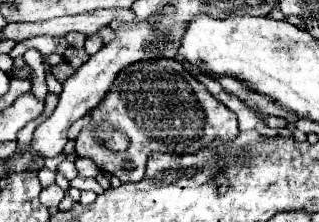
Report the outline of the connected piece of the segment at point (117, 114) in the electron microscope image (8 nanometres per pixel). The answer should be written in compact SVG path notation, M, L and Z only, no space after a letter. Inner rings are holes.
M145 60L129 66L117 76L105 100L91 114L91 124L83 128L75 140L75 154L91 158L103 172L117 176L121 182L139 182L145 174L149 154L195 154L205 150L211 142L231 142L239 134L237 116L219 104L203 84L199 84L177 60ZM109 124L129 138L129 148L113 152L95 136L97 126ZM123 160L135 164L133 172L123 172Z

